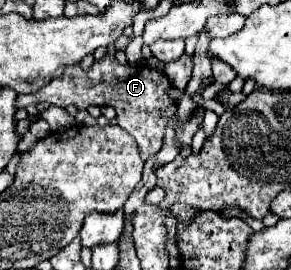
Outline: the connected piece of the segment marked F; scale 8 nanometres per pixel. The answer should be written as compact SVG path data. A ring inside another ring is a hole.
M106 54L101 60L94 62L89 71L83 71L80 65L69 66L65 69L65 77L49 81L41 91L31 95L19 95L17 107L25 109L29 103L47 101L49 105L75 105L77 109L87 109L91 105L105 105L111 101L111 107L117 111L117 125L135 137L141 151L141 159L149 161L153 155L161 151L167 123L175 119L179 109L179 101L175 103L175 99L169 97L169 89L173 87L163 71L159 73L153 67L129 63L123 67L113 55Z

